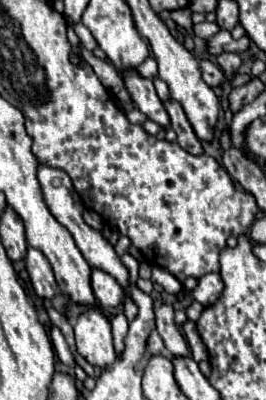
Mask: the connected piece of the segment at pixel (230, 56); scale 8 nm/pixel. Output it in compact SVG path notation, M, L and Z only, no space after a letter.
M221 53L221 55L217 55L217 63L219 63L219 67L223 69L225 77L231 81L233 75L235 75L235 71L237 71L239 65L241 65L241 59L239 59L237 53Z

